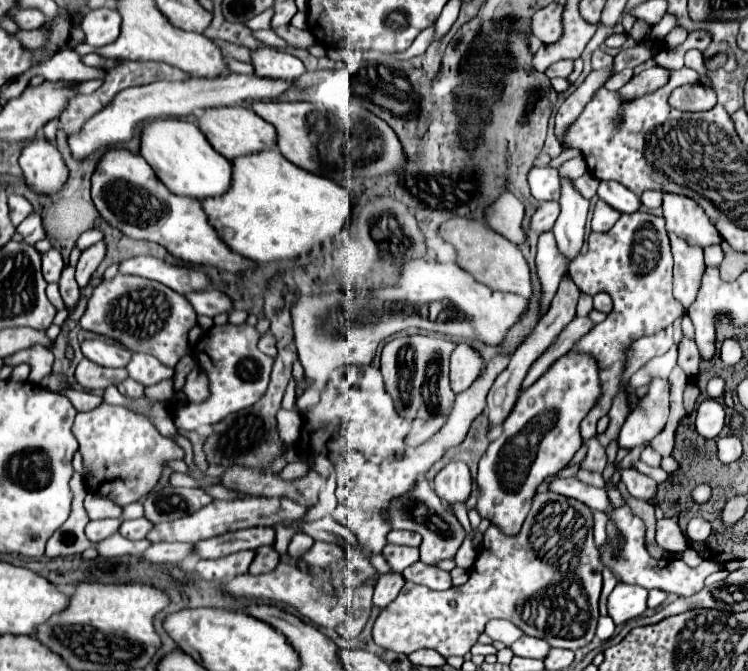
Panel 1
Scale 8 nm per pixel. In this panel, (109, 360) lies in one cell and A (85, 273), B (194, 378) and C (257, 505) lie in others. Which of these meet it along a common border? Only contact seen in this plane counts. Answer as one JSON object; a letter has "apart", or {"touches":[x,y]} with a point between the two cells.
{"A":"apart","B":"apart","C":"apart"}

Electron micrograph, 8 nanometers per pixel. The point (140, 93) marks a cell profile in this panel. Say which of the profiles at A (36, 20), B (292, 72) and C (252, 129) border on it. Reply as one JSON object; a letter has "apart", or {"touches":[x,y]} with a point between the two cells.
{"A":"apart","B":{"touches":[272,78]},"C":{"touches":[220,106]}}

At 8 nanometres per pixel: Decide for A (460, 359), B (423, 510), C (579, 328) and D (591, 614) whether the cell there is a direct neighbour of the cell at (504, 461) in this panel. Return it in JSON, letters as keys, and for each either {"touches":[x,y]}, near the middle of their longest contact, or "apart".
{"A":"apart","B":"apart","C":{"touches":[547,369]},"D":{"touches":[522,524]}}

